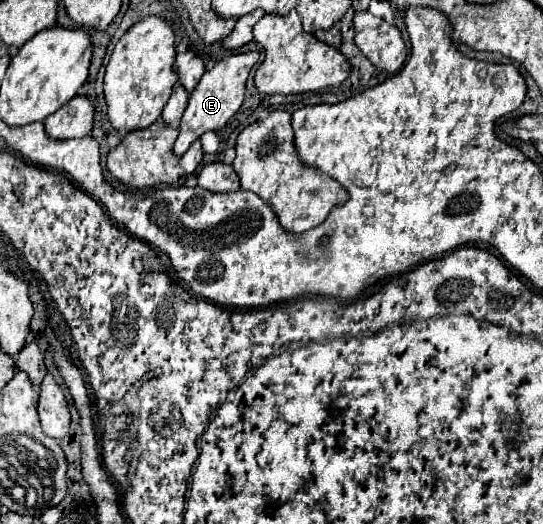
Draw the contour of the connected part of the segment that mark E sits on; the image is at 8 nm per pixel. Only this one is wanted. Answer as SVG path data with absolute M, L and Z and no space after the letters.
M244 52L244 54L230 54L226 58L222 58L220 62L214 64L214 68L210 68L208 72L204 72L202 80L198 82L198 86L194 88L194 92L190 94L188 106L184 110L184 116L180 118L180 134L178 140L174 144L174 152L178 156L182 156L188 146L198 140L204 132L208 130L218 130L222 128L242 106L244 102L244 88L246 88L246 78L250 74L250 70L254 68L254 64L258 62L258 52Z

